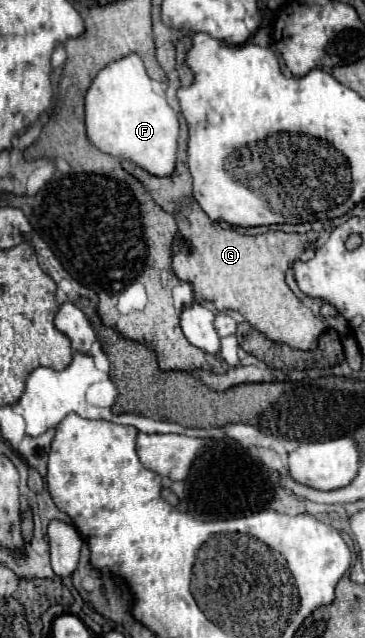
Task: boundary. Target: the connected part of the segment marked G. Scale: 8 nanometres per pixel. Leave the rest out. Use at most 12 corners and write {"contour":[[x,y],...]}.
{"contour":[[186,166],[130,172],[176,218],[174,274],[208,310],[238,310],[266,338],[314,350],[326,326],[286,270],[300,234],[222,228]]}

